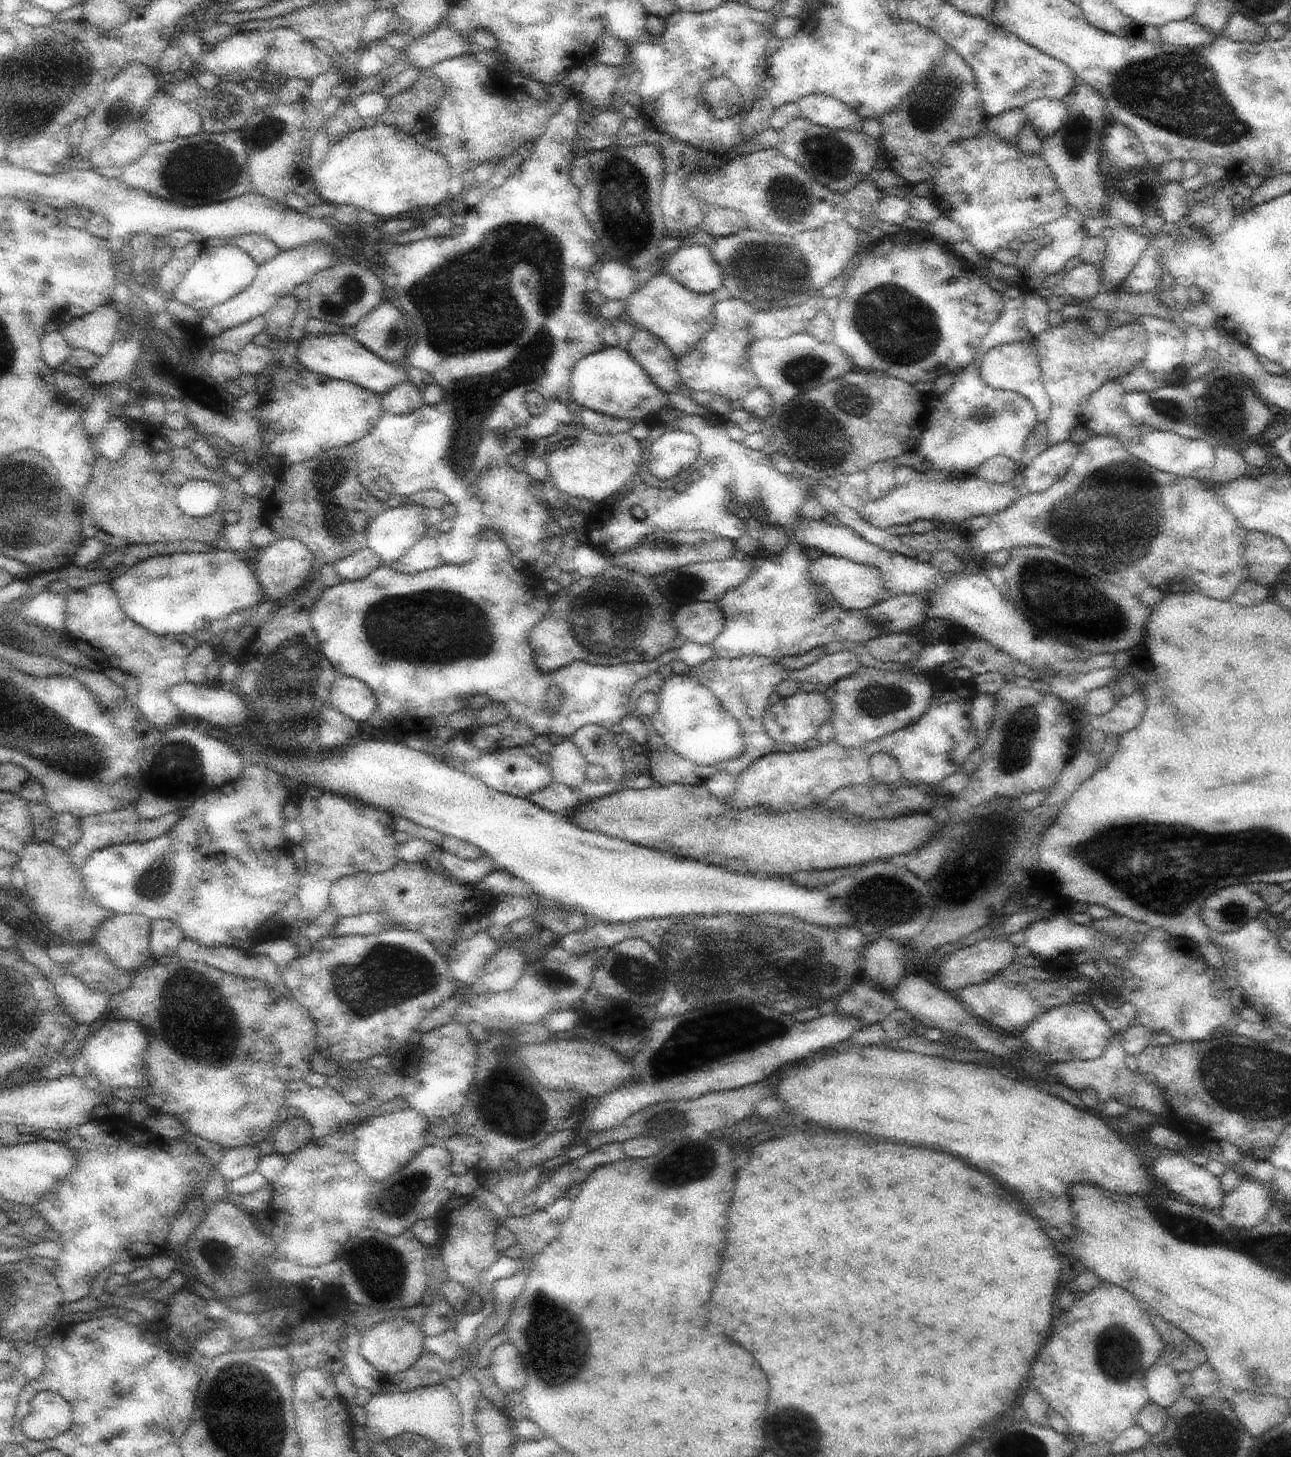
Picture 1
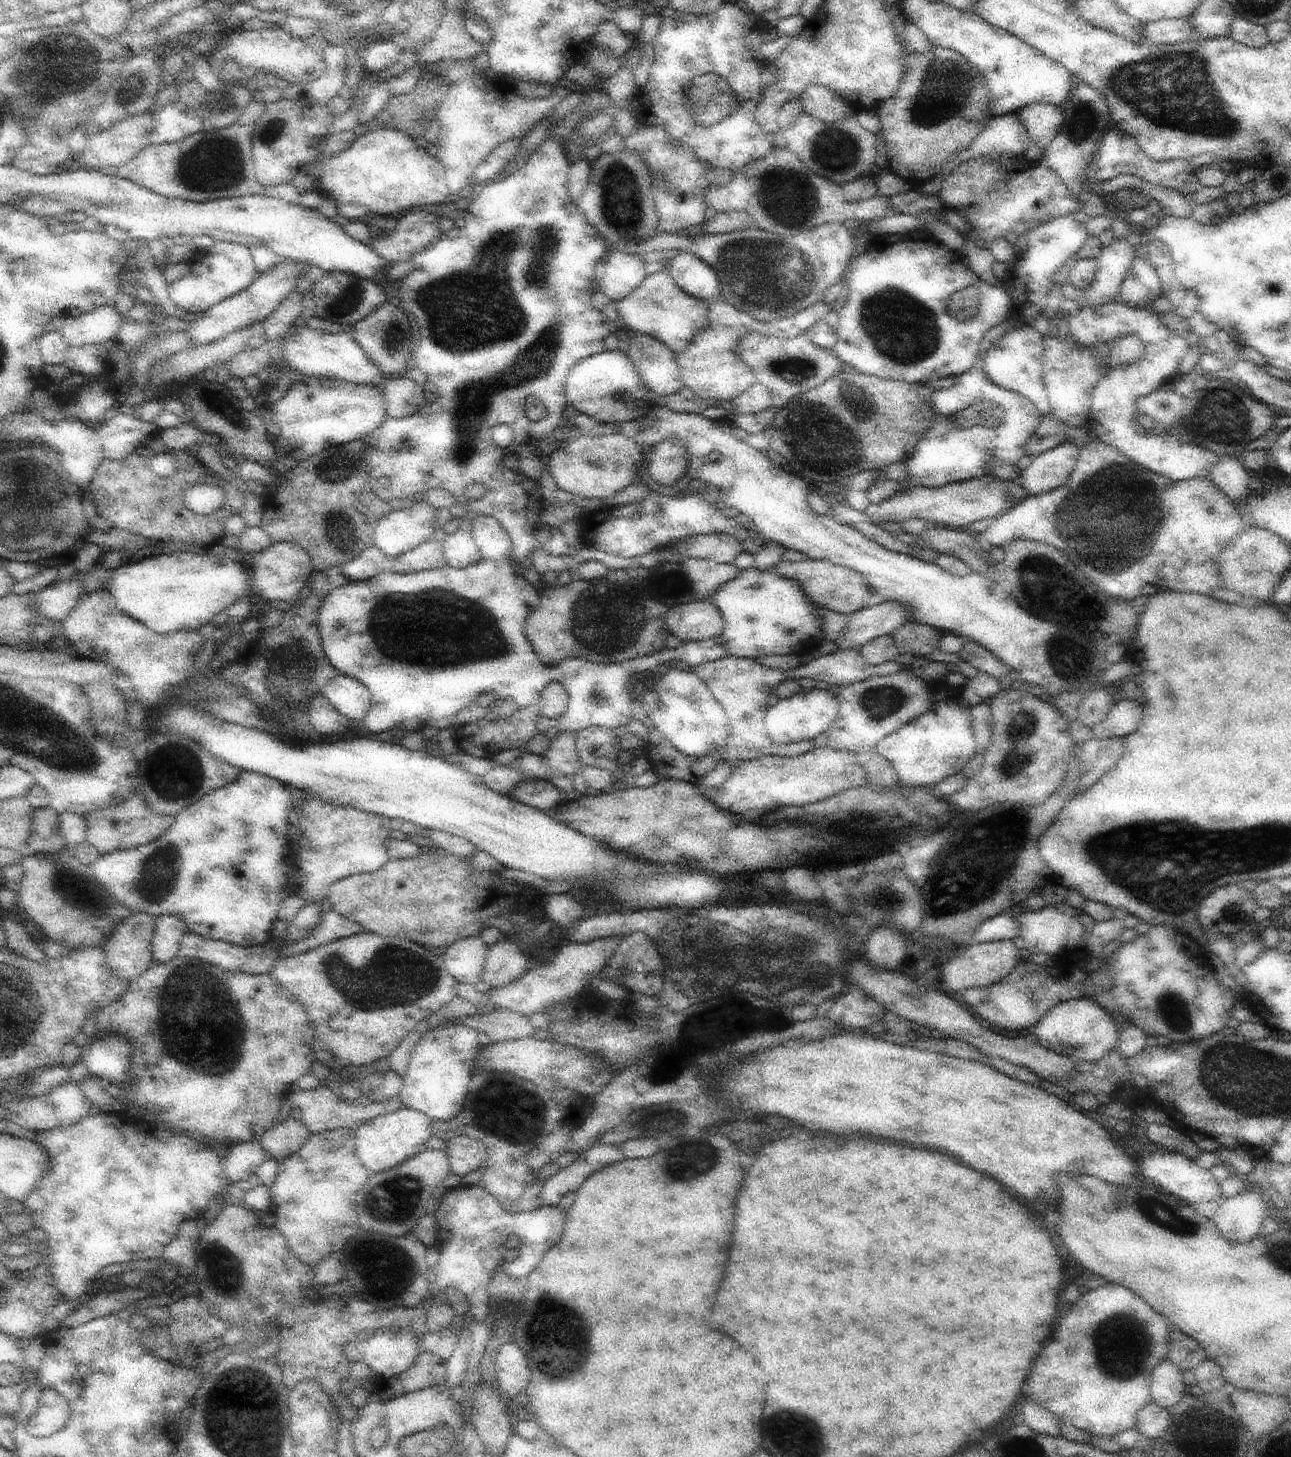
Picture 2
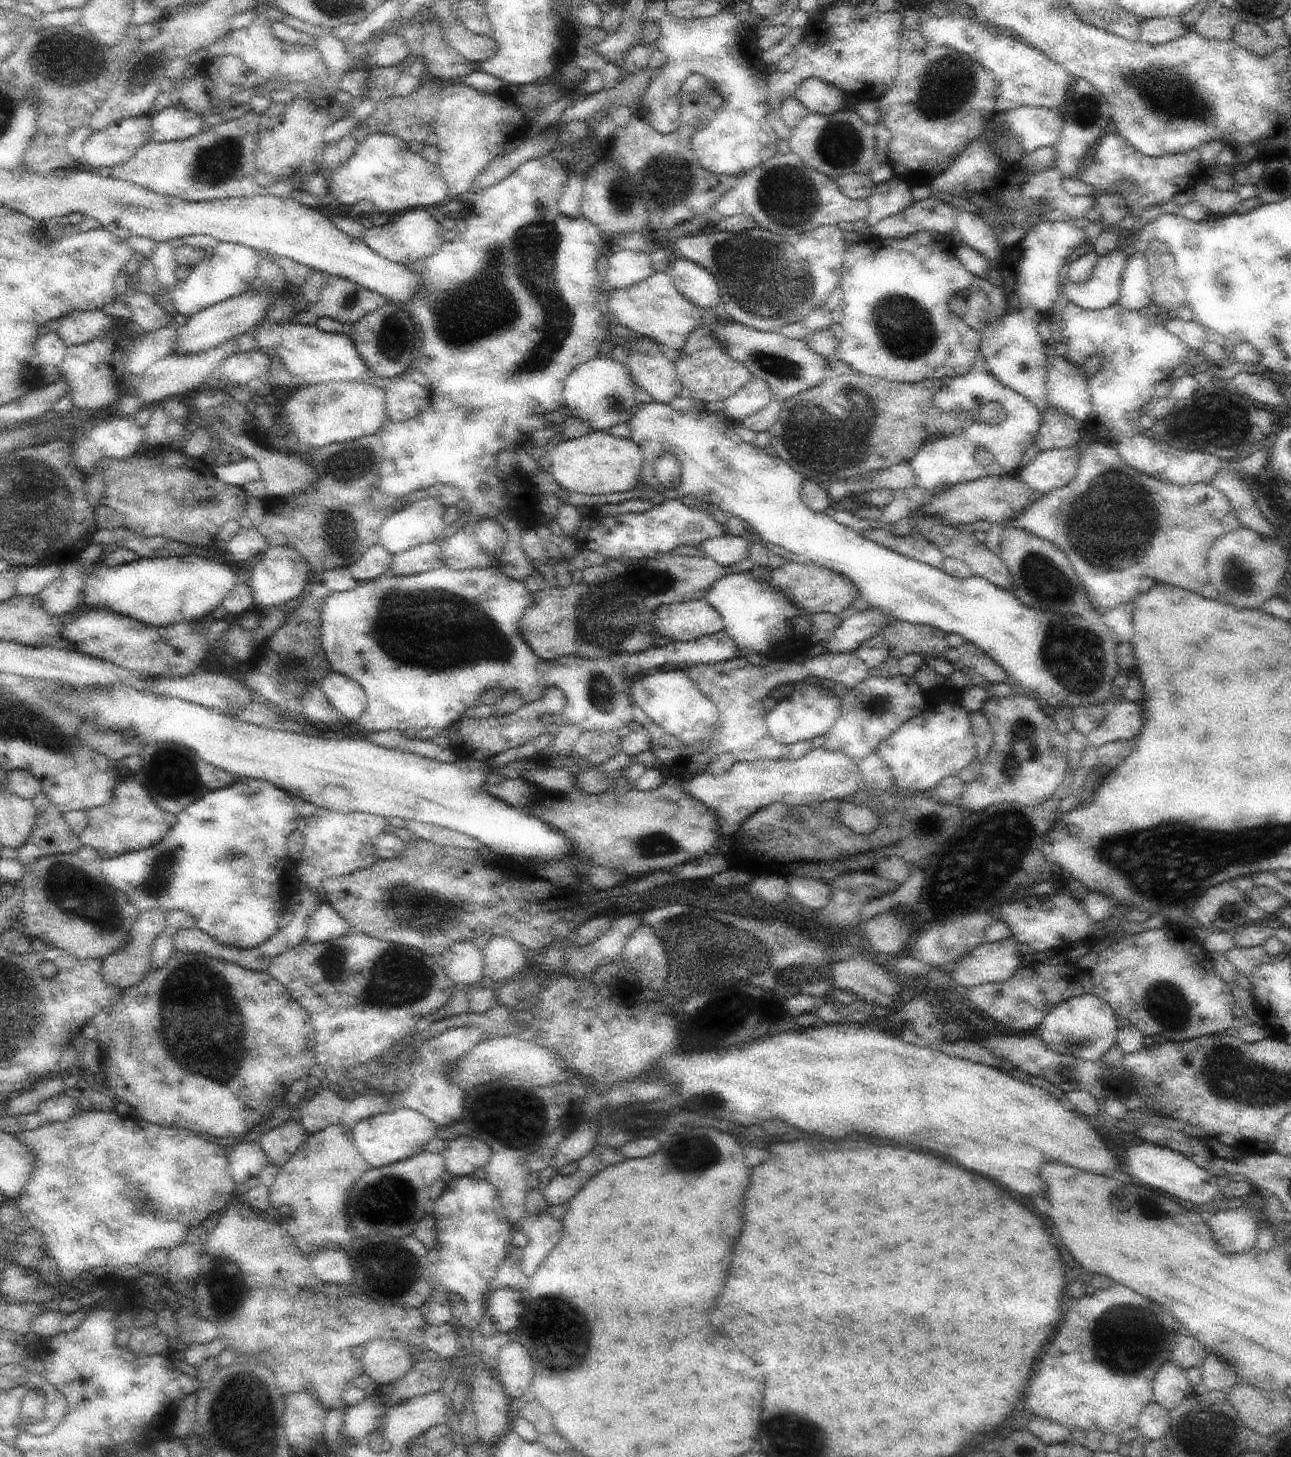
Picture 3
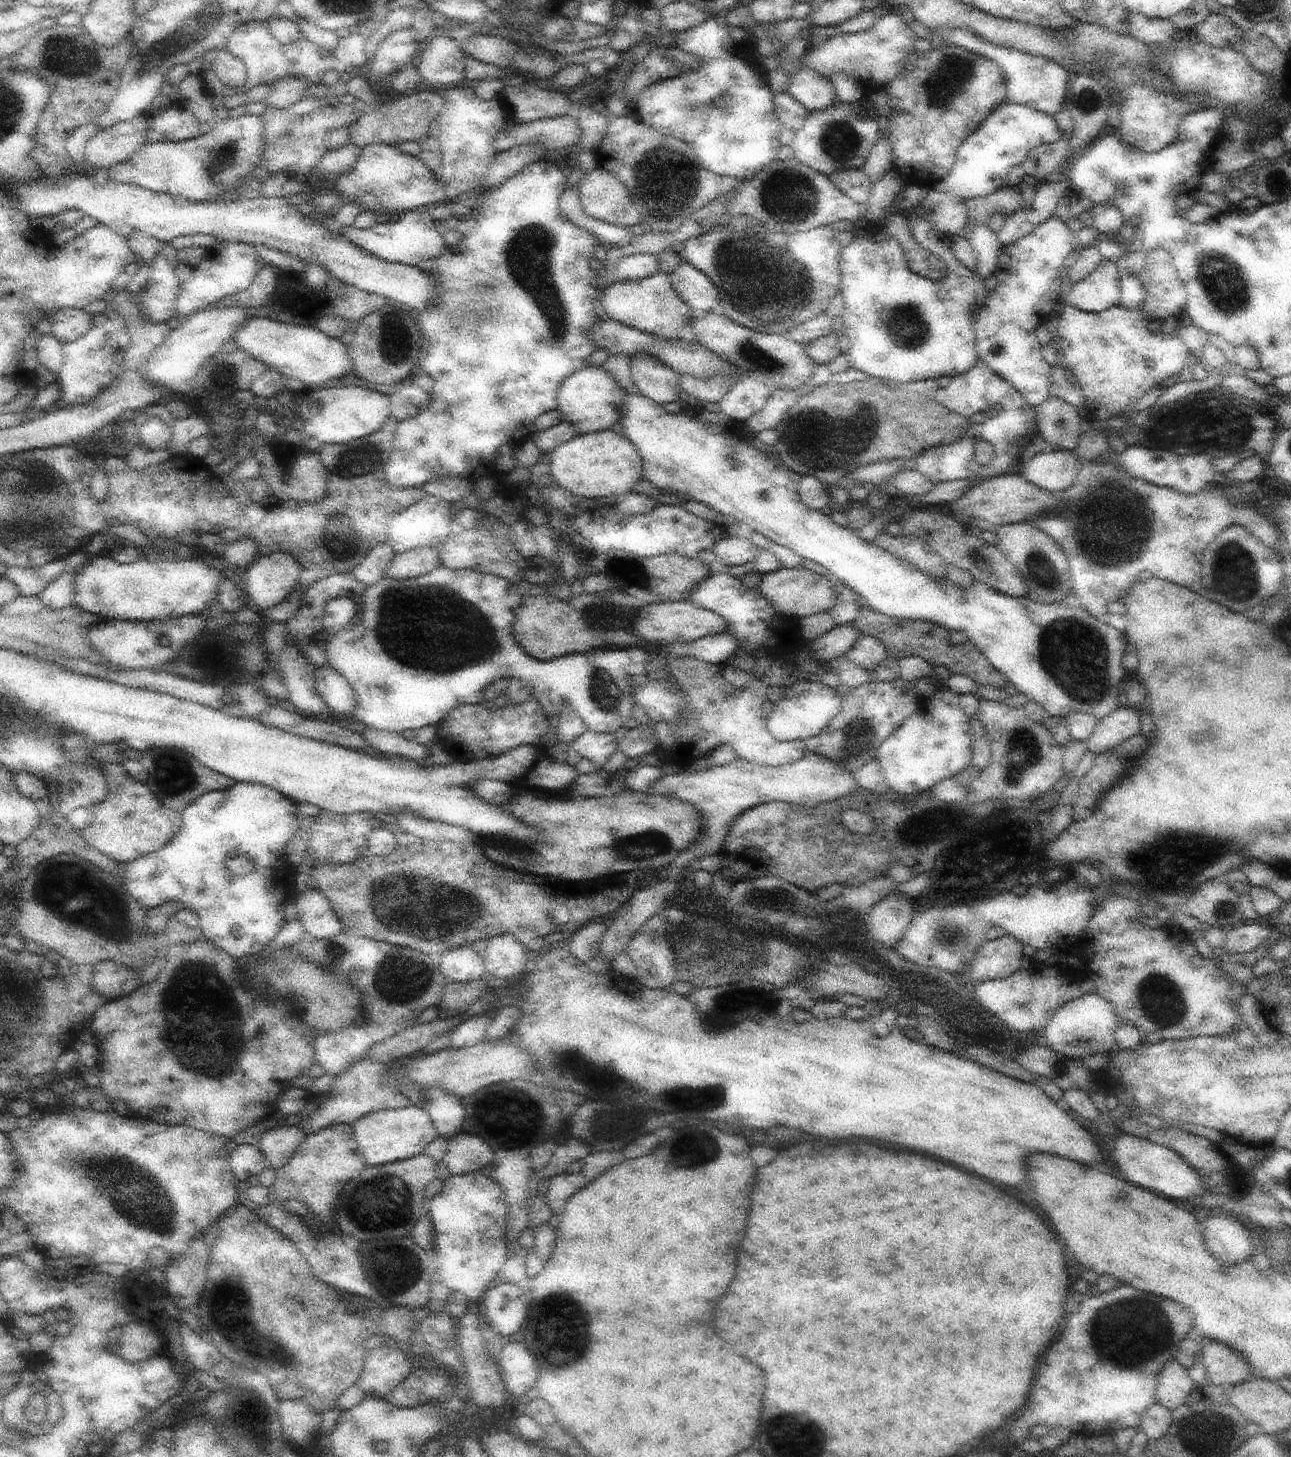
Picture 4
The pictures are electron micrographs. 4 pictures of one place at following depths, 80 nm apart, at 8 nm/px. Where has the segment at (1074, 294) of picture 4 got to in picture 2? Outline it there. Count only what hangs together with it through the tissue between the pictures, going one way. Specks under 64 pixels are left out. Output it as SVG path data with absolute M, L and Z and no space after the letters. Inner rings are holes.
M1138 233L1130 239L1118 240L1118 238L1115 238L1106 248L1101 250L1100 256L1097 258L1098 270L1088 289L1076 288L1072 286L1068 279L1065 280L1059 289L1066 299L1076 301L1081 307L1097 309L1098 307L1114 303L1120 296L1122 283L1131 269L1135 254L1141 249L1142 243Z

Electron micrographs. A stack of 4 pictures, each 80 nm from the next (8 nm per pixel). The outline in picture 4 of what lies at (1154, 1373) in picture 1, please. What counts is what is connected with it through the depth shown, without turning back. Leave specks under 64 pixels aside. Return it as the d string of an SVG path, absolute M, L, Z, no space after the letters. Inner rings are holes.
M1175 1358L1164 1365L1157 1380L1157 1402L1173 1411L1188 1402L1197 1385Z

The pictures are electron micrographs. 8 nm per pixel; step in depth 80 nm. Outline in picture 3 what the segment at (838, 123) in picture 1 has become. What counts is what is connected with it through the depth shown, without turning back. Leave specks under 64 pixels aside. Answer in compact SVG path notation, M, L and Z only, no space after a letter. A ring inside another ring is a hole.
M805 78L795 90L794 96L809 113L829 115L846 108L845 92L821 78Z

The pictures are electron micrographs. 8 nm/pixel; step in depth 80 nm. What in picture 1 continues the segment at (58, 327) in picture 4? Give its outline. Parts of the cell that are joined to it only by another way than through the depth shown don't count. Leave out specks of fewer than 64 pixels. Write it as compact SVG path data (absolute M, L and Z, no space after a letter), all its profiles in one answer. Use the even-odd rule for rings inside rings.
M108 304L86 312L83 317L67 320L62 333L69 347L88 349L103 357L110 352L122 325L122 313Z

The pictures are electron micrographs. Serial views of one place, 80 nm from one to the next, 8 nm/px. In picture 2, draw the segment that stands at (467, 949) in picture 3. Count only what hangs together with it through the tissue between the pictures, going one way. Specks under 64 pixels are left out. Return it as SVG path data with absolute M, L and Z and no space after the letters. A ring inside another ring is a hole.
M481 936L457 940L443 954L443 963L458 983L475 984L483 980L489 946Z

